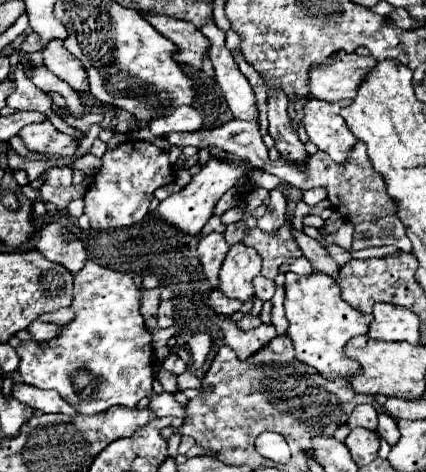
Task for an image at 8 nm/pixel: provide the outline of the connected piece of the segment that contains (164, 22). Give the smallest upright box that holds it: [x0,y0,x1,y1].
[146,16,210,70]

